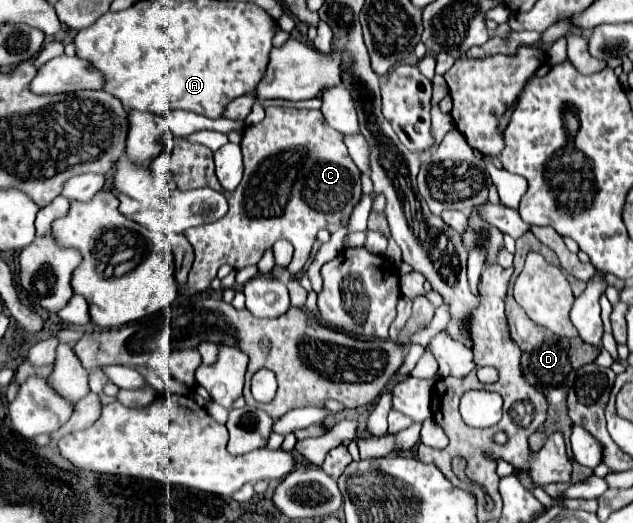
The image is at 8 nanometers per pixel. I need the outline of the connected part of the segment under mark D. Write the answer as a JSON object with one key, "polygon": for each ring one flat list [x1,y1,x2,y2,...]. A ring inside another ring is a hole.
{"polygon":[[512,293,506,297,506,317,508,317,508,325,510,325,510,335,512,339,518,343,518,347,522,349,522,357,520,357,520,365,522,365,522,371,524,371,524,377,528,379,528,383,532,387,536,387,548,401,548,419,544,423,544,427,538,429,538,433,533,433,530,437,530,449,532,451,538,451,544,445,544,437,548,437,550,433,554,431,560,431,562,433,566,450,570,460,573,463,573,471,571,480,568,483,560,483,560,485,548,485,546,487,546,493,552,495,554,499,556,497,562,497,564,491,574,485,574,483,580,483,580,481,586,481,588,477,592,477,592,469,579,465,573,458,570,445,570,436,572,433,572,419,568,417,568,407,566,407,566,397,568,397,568,391,570,391,570,385,572,385,572,377,576,375,576,371,586,365,586,363,594,363,594,359,598,357,600,353,600,347,594,347,594,345,588,345,584,343,580,337,572,337,572,339,564,339,564,337,558,337,554,335,552,331,532,323,532,319,528,319,528,315,524,313,524,309,516,303,516,299,512,297]]}

